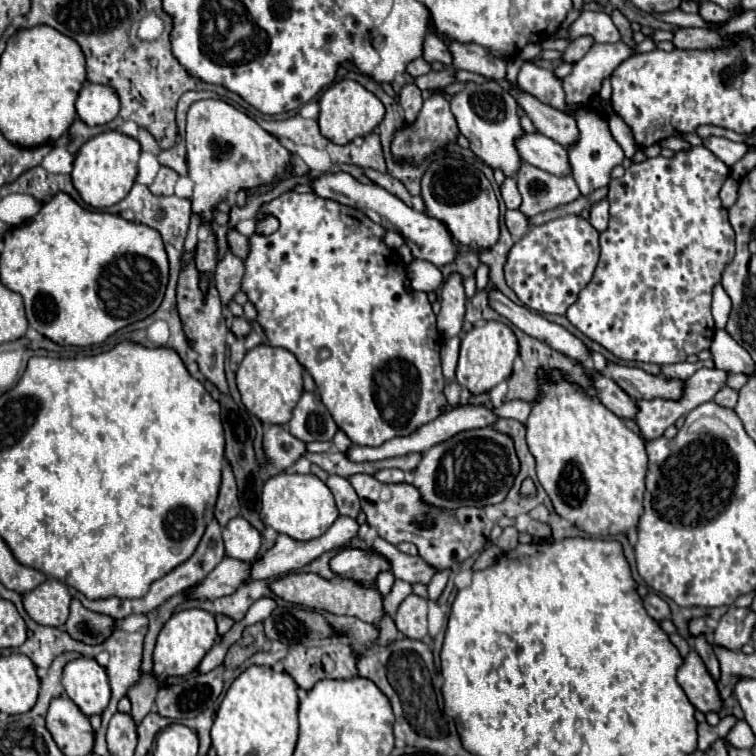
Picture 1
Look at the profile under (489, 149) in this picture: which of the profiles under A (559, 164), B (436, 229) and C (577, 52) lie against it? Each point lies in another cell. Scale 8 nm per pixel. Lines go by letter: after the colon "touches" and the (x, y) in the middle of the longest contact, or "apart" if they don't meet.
A: touches (517, 147)
B: apart
C: apart

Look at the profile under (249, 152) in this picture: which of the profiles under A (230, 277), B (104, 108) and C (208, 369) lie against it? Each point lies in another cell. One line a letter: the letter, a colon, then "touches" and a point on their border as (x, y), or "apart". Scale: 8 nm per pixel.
A: touches (213, 272)
B: apart
C: touches (199, 278)

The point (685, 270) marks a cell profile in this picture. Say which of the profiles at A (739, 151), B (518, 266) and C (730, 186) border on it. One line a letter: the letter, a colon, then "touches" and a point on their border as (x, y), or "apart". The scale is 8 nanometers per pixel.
A: touches (716, 156)
B: touches (592, 274)
C: touches (719, 195)

